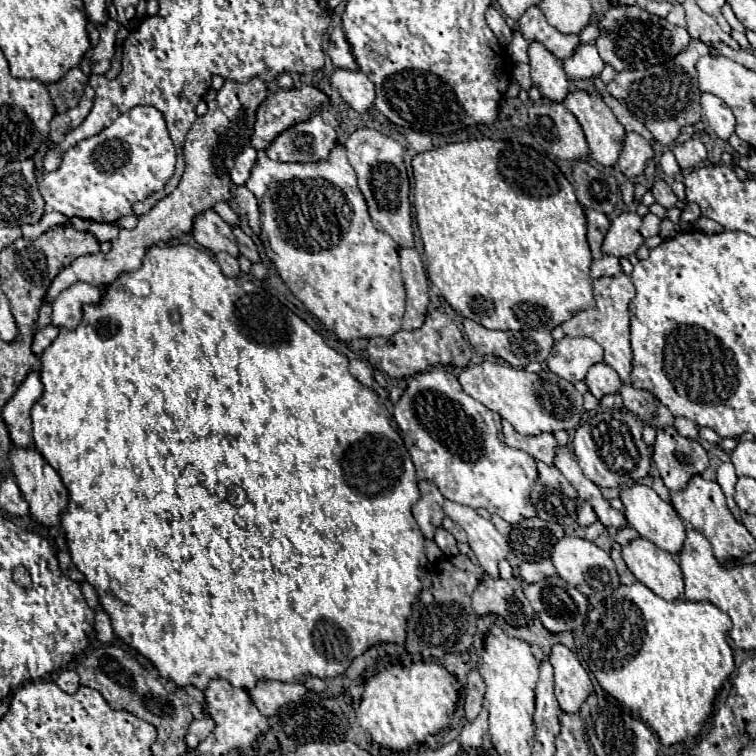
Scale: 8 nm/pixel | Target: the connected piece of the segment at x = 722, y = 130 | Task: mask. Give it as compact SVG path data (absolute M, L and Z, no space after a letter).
M701 94L701 110L707 118L709 128L721 140L729 140L729 136L733 134L733 128L735 128L735 122L733 122L735 116L733 116L731 108L713 94Z

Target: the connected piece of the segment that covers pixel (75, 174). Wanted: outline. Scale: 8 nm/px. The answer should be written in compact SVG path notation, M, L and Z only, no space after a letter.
M135 106L121 114L109 128L79 142L63 154L59 170L45 174L39 184L39 192L45 200L45 212L61 212L67 218L79 216L93 222L115 222L121 216L133 214L133 204L145 200L151 192L159 192L165 182L173 176L175 146L167 132L163 114L153 106Z

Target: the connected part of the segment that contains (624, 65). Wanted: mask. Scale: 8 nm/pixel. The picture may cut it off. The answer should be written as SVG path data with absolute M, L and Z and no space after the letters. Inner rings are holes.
M611 6L601 22L601 38L597 40L597 50L605 64L621 70L641 70L641 66L655 66L669 62L675 54L683 52L693 40L685 28L669 24L665 18L657 18L637 6Z

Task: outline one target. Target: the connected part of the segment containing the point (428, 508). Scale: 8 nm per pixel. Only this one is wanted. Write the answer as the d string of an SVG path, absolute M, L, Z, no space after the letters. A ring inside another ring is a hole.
M419 482L419 490L421 490L421 498L415 502L415 506L411 510L413 510L413 516L415 516L423 536L433 540L433 534L441 526L443 516L445 516L445 512L443 512L445 498L439 492L439 488L431 482Z

